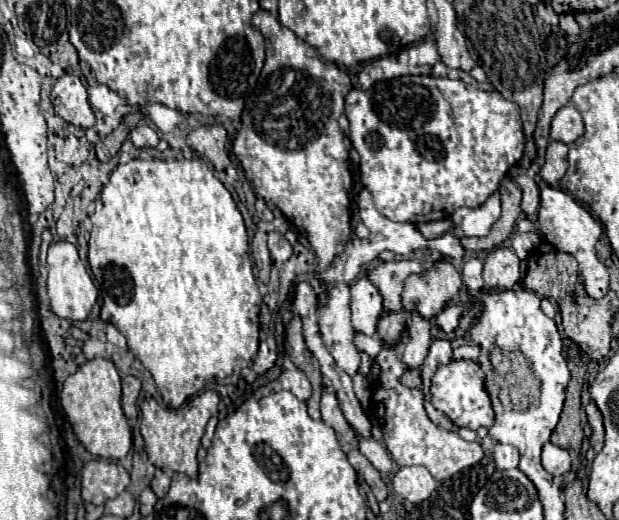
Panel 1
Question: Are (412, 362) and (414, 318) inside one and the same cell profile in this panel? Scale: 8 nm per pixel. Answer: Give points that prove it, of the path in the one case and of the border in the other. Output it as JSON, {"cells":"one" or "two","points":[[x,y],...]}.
{"cells":"one","points":[[415,361]]}

